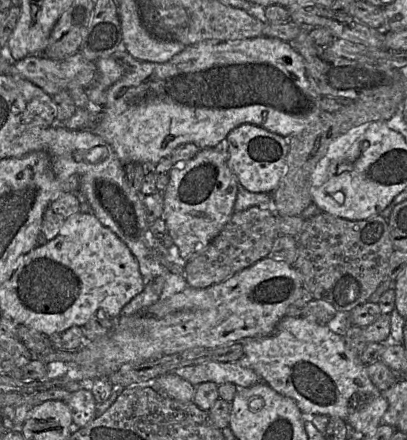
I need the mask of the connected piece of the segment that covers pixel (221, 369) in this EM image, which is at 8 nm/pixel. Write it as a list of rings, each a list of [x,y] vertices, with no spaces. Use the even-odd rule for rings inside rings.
[[[245,358],[237,362],[206,361],[176,368],[171,373],[195,387],[204,382],[213,382],[216,385],[233,383],[237,387],[249,387],[258,382],[258,375],[247,366]]]

